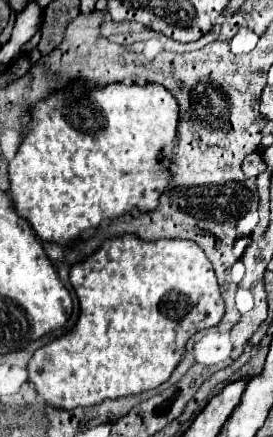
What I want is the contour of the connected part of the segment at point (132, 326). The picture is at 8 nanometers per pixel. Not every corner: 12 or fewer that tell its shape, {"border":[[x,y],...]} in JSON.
{"border":[[110,239],[28,381],[60,409],[160,387],[224,301],[192,241]]}

